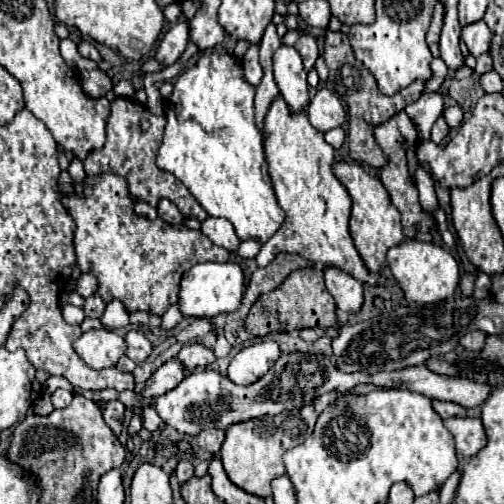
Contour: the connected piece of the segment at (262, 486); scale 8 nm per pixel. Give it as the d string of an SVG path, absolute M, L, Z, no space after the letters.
M358 384L346 392L330 392L326 396L316 398L314 402L298 408L298 410L284 410L278 416L262 416L262 418L252 418L250 422L242 422L238 426L230 426L226 430L226 440L220 450L220 460L224 464L224 470L228 478L248 494L256 494L262 498L272 496L270 482L278 476L284 474L284 462L282 454L298 444L302 444L314 430L316 418L330 406L330 402L344 398L346 394L368 394L372 390L386 390L384 386L374 386L374 384Z

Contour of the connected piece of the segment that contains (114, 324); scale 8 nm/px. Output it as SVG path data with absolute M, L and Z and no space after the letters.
M116 298L106 304L106 310L104 310L100 322L102 322L106 328L110 328L110 330L126 328L126 326L130 324L130 322L128 322L128 312L126 312L124 304L122 304L120 300L116 300Z

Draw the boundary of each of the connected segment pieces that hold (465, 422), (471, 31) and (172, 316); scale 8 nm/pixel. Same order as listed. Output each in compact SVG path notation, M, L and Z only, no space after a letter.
M448 418L444 420L444 426L452 432L456 440L456 452L466 458L478 454L488 442L480 418Z
M480 20L474 24L468 24L462 28L462 40L468 46L468 52L478 58L482 54L488 52L490 48L490 40L492 40L492 32L488 30L488 26Z
M174 304L174 306L170 306L168 310L166 310L166 314L162 316L162 328L166 328L166 330L172 330L180 320L182 320L184 316L182 316L182 312L180 312L180 308Z

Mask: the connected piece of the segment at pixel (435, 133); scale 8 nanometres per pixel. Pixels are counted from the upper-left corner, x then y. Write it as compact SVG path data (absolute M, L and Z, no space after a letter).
M440 118L440 120L434 124L434 128L432 128L432 140L434 140L434 142L442 142L442 140L448 136L448 132L450 132L450 128L448 128L446 120Z

